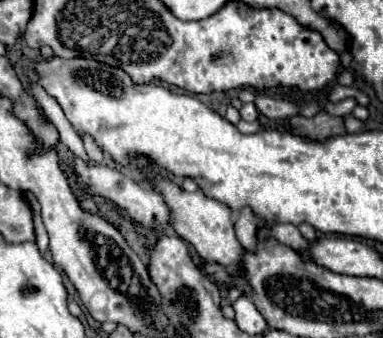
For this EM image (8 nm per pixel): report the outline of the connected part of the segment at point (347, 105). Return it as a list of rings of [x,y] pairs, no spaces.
[[[345,99],[345,101],[339,101],[339,103],[325,103],[325,109],[327,109],[327,113],[331,113],[335,117],[345,117],[353,111],[355,105],[357,105],[355,99]]]

